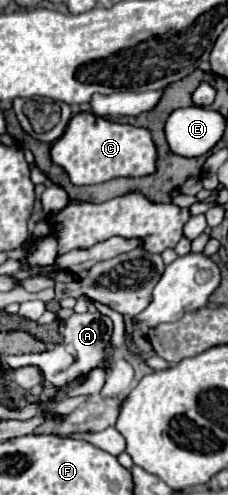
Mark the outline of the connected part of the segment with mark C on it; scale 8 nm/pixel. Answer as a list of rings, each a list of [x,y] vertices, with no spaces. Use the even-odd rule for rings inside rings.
[[[78,113],[70,119],[64,135],[52,147],[52,161],[70,175],[74,185],[96,185],[116,177],[142,177],[156,171],[156,147],[148,129],[122,125]]]

